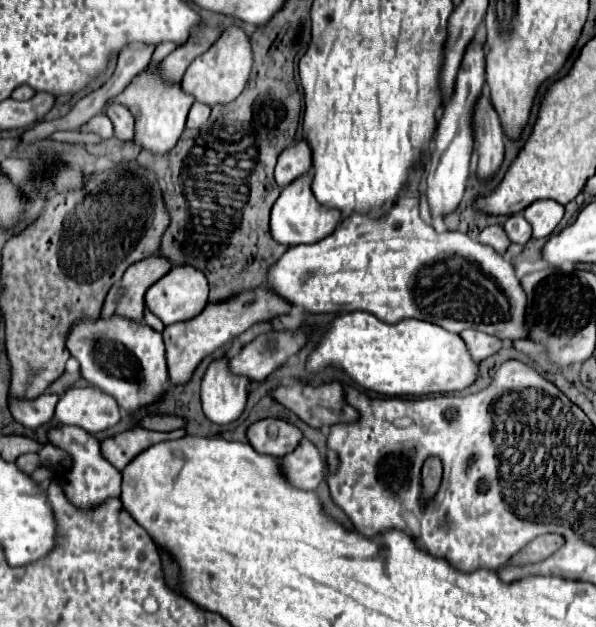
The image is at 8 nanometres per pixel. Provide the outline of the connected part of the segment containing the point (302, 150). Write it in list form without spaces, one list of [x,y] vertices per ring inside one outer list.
[[[306,139],[296,141],[292,147],[286,147],[280,157],[278,157],[278,165],[276,165],[276,183],[280,187],[290,185],[290,181],[294,181],[298,175],[306,173],[312,169],[312,151]]]

